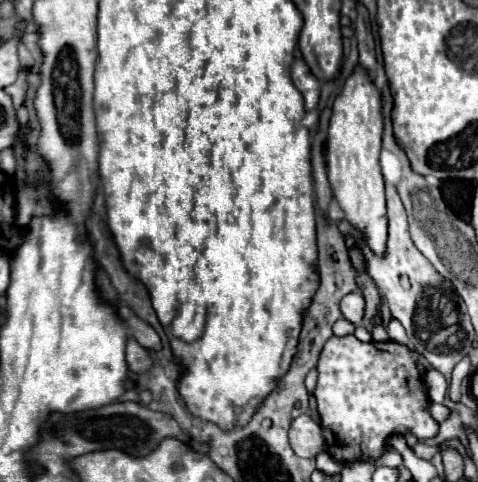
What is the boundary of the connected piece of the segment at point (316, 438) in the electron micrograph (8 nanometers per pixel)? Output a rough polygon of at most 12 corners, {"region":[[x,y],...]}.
{"region":[[308,415],[294,419],[290,445],[298,457],[324,451],[320,425]]}

